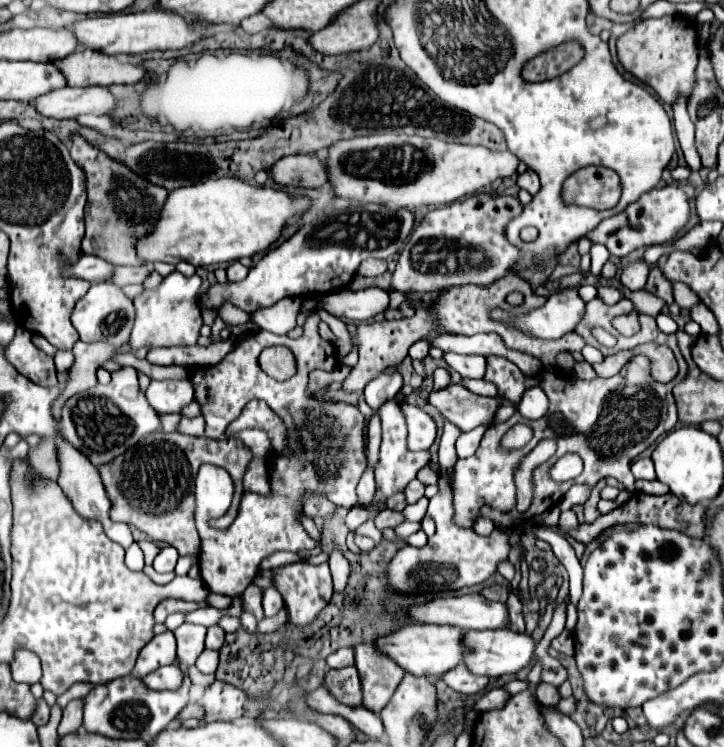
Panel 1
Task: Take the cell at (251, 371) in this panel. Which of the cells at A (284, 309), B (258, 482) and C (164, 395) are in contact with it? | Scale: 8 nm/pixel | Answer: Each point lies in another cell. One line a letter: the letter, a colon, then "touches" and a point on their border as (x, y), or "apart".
A: touches (273, 333)
B: touches (268, 484)
C: touches (192, 389)

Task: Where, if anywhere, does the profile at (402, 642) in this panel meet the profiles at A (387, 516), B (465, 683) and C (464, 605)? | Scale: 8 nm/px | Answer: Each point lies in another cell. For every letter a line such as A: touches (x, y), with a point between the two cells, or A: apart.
A: apart
B: touches (450, 669)
C: touches (439, 624)

